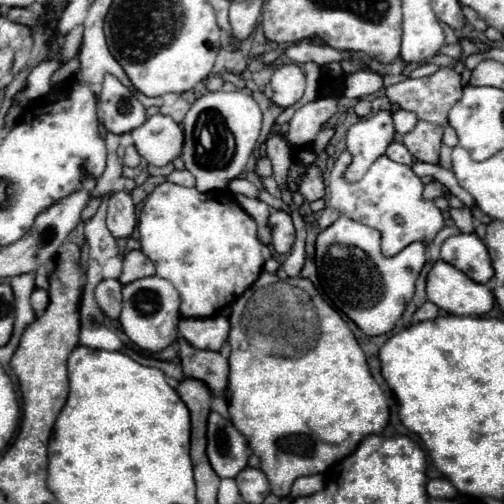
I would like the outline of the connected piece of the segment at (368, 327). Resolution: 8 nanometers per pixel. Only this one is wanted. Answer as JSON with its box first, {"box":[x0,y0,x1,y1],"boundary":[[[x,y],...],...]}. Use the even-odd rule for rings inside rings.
{"box":[316,216,426,336],"boundary":[[[340,216],[316,238],[316,266],[326,302],[336,310],[340,310],[342,314],[346,314],[366,336],[388,334],[396,326],[406,308],[406,302],[414,296],[414,284],[420,276],[424,262],[426,262],[426,246],[422,242],[412,242],[396,256],[384,258],[380,252],[380,232],[356,220],[348,220],[348,216]]]}

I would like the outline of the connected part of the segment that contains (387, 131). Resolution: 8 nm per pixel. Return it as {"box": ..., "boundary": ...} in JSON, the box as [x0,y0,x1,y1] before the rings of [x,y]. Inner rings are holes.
{"box":[346,110,394,180],"boundary":[[[380,110],[368,118],[358,120],[346,136],[346,146],[352,154],[352,164],[346,170],[346,180],[360,180],[360,176],[368,172],[374,160],[386,152],[388,144],[394,142],[394,134],[392,112],[388,110]]]}

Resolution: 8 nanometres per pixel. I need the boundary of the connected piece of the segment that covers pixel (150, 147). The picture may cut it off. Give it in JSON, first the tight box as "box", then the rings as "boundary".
{"box":[132,116,184,166],"boundary":[[[150,116],[140,128],[132,130],[138,154],[152,166],[166,166],[180,156],[184,132],[170,116]]]}

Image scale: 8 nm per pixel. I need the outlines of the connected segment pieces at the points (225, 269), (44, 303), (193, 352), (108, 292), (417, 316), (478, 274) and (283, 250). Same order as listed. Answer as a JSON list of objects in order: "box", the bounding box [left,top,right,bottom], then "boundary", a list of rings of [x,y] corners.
[{"box":[138,182,270,318],"boundary":[[[162,182],[144,202],[138,218],[138,232],[142,252],[154,262],[156,276],[170,280],[178,290],[182,318],[208,318],[222,312],[260,276],[264,262],[270,258],[270,248],[256,238],[256,222],[236,204],[230,190],[202,194],[196,188]]]},{"box":[32,288,48,316],"boundary":[[[40,288],[34,290],[34,294],[32,294],[32,308],[34,308],[34,312],[38,316],[42,314],[44,308],[48,308],[48,292],[46,290],[40,290]]]},{"box":[180,338,228,396],"boundary":[[[180,338],[180,364],[186,378],[204,382],[214,396],[220,396],[228,386],[228,360],[220,352],[192,348]]]},{"box":[96,280,122,318],"boundary":[[[102,280],[96,286],[96,302],[108,318],[118,318],[122,308],[122,284],[118,280]]]},{"box":[414,302,440,322],"boundary":[[[426,302],[426,304],[422,304],[416,312],[414,312],[414,322],[422,322],[422,320],[432,320],[432,318],[436,318],[440,314],[440,310],[438,310],[438,306],[436,304],[432,304],[432,302]]]},{"box":[440,234,494,284],"boundary":[[[456,234],[444,240],[440,256],[444,262],[462,270],[474,282],[486,284],[494,276],[494,268],[488,250],[480,238],[474,234]]]},{"box":[270,210,294,254],"boundary":[[[272,210],[270,212],[270,230],[272,230],[272,246],[278,254],[288,254],[294,244],[294,226],[288,212]]]}]

